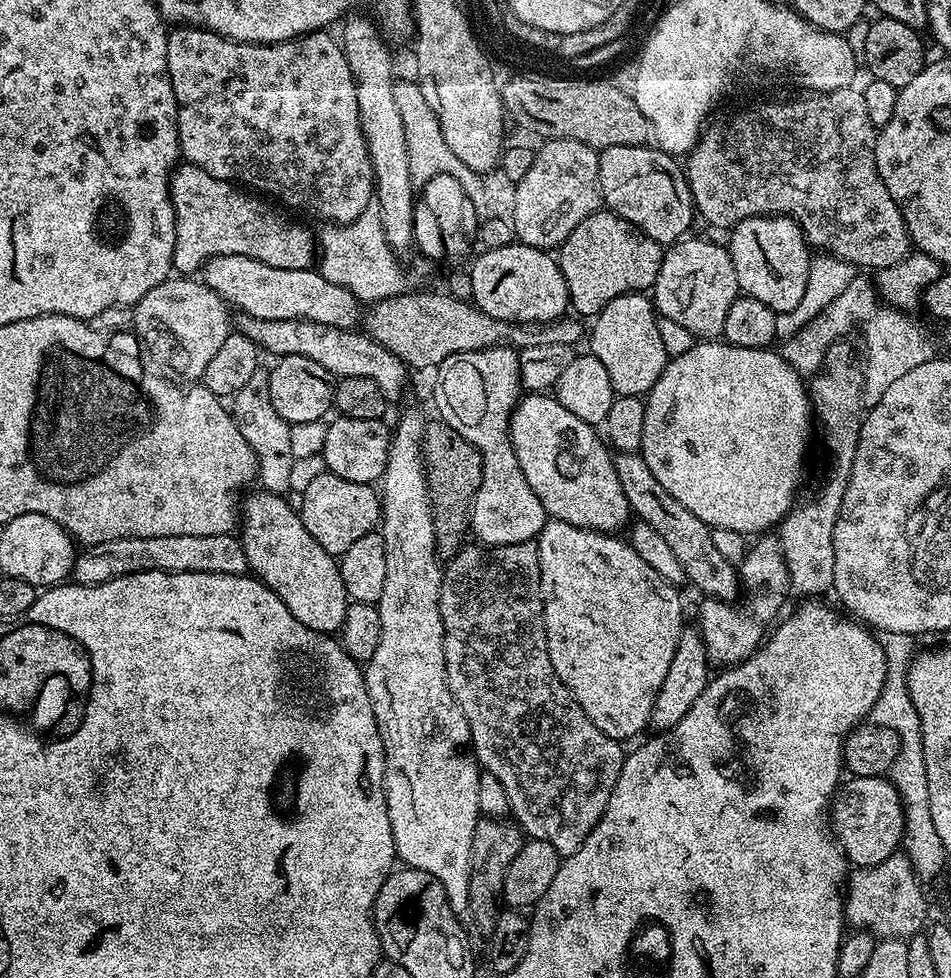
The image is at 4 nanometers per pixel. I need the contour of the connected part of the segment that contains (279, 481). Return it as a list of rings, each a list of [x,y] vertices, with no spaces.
[[[261,368],[236,392],[232,398],[230,411],[235,425],[254,450],[257,463],[257,477],[261,487],[268,492],[287,495],[290,489],[290,473],[295,460],[290,445],[290,425],[275,410],[270,400],[269,371]]]

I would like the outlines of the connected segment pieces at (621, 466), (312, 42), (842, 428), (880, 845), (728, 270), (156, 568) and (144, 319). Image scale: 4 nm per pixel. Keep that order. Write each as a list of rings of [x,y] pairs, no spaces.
[[[617,451],[612,462],[618,482],[622,485],[622,494],[626,494],[626,502],[635,519],[662,534],[662,539],[677,556],[687,583],[692,583],[698,591],[704,592],[700,594],[705,597],[735,601],[742,592],[740,573],[737,565],[726,562],[726,558],[722,558],[722,553],[714,547],[712,529],[708,524],[702,522],[698,514],[690,514],[690,510],[686,510],[686,506],[682,506],[682,502],[678,502],[678,498],[674,498],[674,494],[670,494],[670,490],[666,490],[666,486],[662,486],[658,478],[654,478],[654,473],[650,466],[646,466],[639,451]]]
[[[176,26],[168,34],[168,69],[170,82],[174,86],[174,98],[178,106],[178,138],[180,139],[180,155],[185,161],[210,174],[219,180],[239,182],[257,193],[269,192],[277,196],[284,204],[313,216],[316,220],[324,220],[328,224],[349,224],[354,222],[374,200],[374,181],[372,163],[368,153],[368,143],[362,134],[360,111],[358,110],[358,94],[356,79],[346,62],[346,54],[341,41],[331,36],[331,31],[321,30],[307,32],[305,36],[296,36],[281,44],[243,44],[237,40],[228,40],[208,28],[199,26]]]
[[[839,342],[825,352],[823,367],[811,377],[807,385],[812,405],[818,440],[828,451],[828,469],[820,489],[809,500],[801,499],[778,525],[780,549],[788,571],[788,586],[800,598],[820,598],[823,592],[831,593],[834,582],[834,526],[842,510],[842,498],[850,482],[850,466],[854,466],[854,450],[858,450],[860,421],[862,419],[862,388],[864,369],[858,352]]]
[[[849,775],[832,798],[830,831],[844,849],[845,860],[856,868],[878,866],[878,862],[897,855],[904,842],[904,807],[891,779],[887,775]]]
[[[681,238],[665,251],[658,278],[650,289],[659,315],[686,326],[694,338],[716,338],[726,326],[726,313],[741,295],[734,262],[723,243]]]
[[[178,534],[166,538],[114,538],[110,542],[93,544],[81,551],[72,568],[71,579],[78,584],[94,586],[110,582],[119,576],[128,576],[131,572],[193,572],[194,574],[234,574],[243,576],[249,571],[246,550],[242,550],[240,537],[236,534]]]
[[[169,278],[134,305],[132,326],[143,351],[160,363],[161,373],[177,382],[200,382],[206,366],[226,342],[230,331],[228,312],[224,299],[199,279]]]

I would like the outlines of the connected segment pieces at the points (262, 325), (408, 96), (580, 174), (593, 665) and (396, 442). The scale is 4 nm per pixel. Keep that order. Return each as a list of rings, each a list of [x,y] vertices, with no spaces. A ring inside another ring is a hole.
[[[245,314],[239,319],[241,320],[238,331],[246,338],[250,338],[250,342],[254,342],[256,347],[265,353],[273,352],[273,357],[310,358],[310,362],[318,362],[318,366],[322,366],[322,370],[326,370],[333,378],[369,376],[374,378],[374,382],[378,382],[378,390],[382,390],[382,394],[390,402],[396,402],[404,392],[404,383],[410,375],[407,365],[394,354],[390,354],[386,346],[374,342],[363,330],[335,328],[305,320],[267,320]]]
[[[409,82],[397,83],[395,101],[398,102],[398,114],[402,114],[402,126],[406,130],[406,150],[410,158],[410,174],[417,185],[424,185],[430,178],[438,174],[450,174],[466,190],[468,200],[474,206],[480,206],[484,200],[484,184],[481,173],[470,170],[470,166],[462,166],[458,158],[454,158],[450,146],[446,146],[446,138],[442,138],[442,130],[438,126],[438,118],[430,106],[426,106],[426,98],[422,98],[419,84]]]
[[[544,140],[541,148],[535,149],[536,157],[530,170],[514,185],[516,192],[512,196],[512,227],[516,229],[516,240],[526,246],[545,250],[559,249],[566,242],[570,230],[578,226],[590,214],[601,207],[600,187],[598,186],[598,162],[600,154],[597,149],[586,146],[577,140]]]
[[[548,518],[534,543],[540,555],[540,593],[544,596],[544,629],[550,662],[560,681],[570,690],[570,694],[574,694],[578,706],[586,710],[586,718],[590,718],[590,722],[594,722],[594,726],[598,726],[598,730],[602,730],[602,734],[606,734],[611,740],[627,742],[631,736],[636,736],[643,728],[649,727],[648,719],[654,710],[654,698],[658,698],[658,690],[662,690],[662,682],[666,682],[666,674],[670,674],[670,662],[686,624],[684,608],[680,605],[679,594],[676,593],[679,592],[677,585],[668,584],[658,574],[658,570],[646,566],[646,562],[642,562],[642,558],[634,554],[632,547],[616,534],[591,532],[588,528],[570,526],[570,522]]]
[[[408,412],[397,422],[396,428],[394,424],[391,429],[392,441],[382,477],[382,519],[378,525],[379,534],[386,542],[386,583],[382,585],[382,598],[378,601],[382,638],[378,638],[374,658],[363,665],[362,671],[370,694],[370,706],[384,743],[384,797],[397,857],[407,867],[434,874],[434,878],[442,882],[442,890],[446,890],[446,898],[454,914],[464,918],[469,915],[470,906],[471,843],[474,841],[475,824],[482,816],[478,806],[482,769],[470,747],[470,726],[446,678],[444,627],[440,617],[444,568],[436,550],[432,503],[424,473],[424,452],[420,448],[425,423],[425,417]]]

